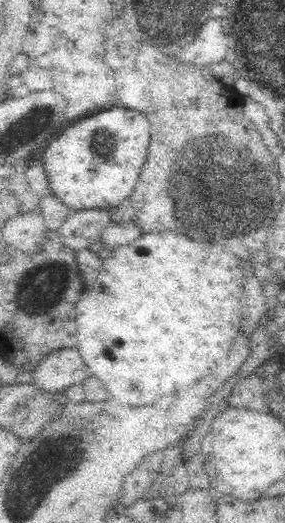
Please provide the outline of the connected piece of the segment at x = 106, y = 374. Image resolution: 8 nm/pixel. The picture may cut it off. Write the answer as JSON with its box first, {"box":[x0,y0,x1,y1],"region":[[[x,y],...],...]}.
{"box":[76,230,243,407],"region":[[[166,230],[163,232],[147,232],[137,240],[123,246],[116,246],[109,253],[104,254],[102,270],[98,273],[94,282],[86,287],[81,300],[76,303],[76,340],[77,349],[83,362],[87,365],[90,375],[98,378],[103,386],[111,392],[113,398],[123,400],[135,407],[151,407],[151,402],[156,402],[169,394],[173,395],[175,390],[183,386],[193,386],[201,378],[209,374],[209,370],[215,366],[217,361],[227,358],[231,342],[237,338],[239,326],[241,326],[241,296],[243,296],[243,262],[237,262],[235,256],[231,256],[225,246],[215,242],[197,242],[201,235],[195,230],[189,230],[186,234],[179,234],[177,230]]]}

